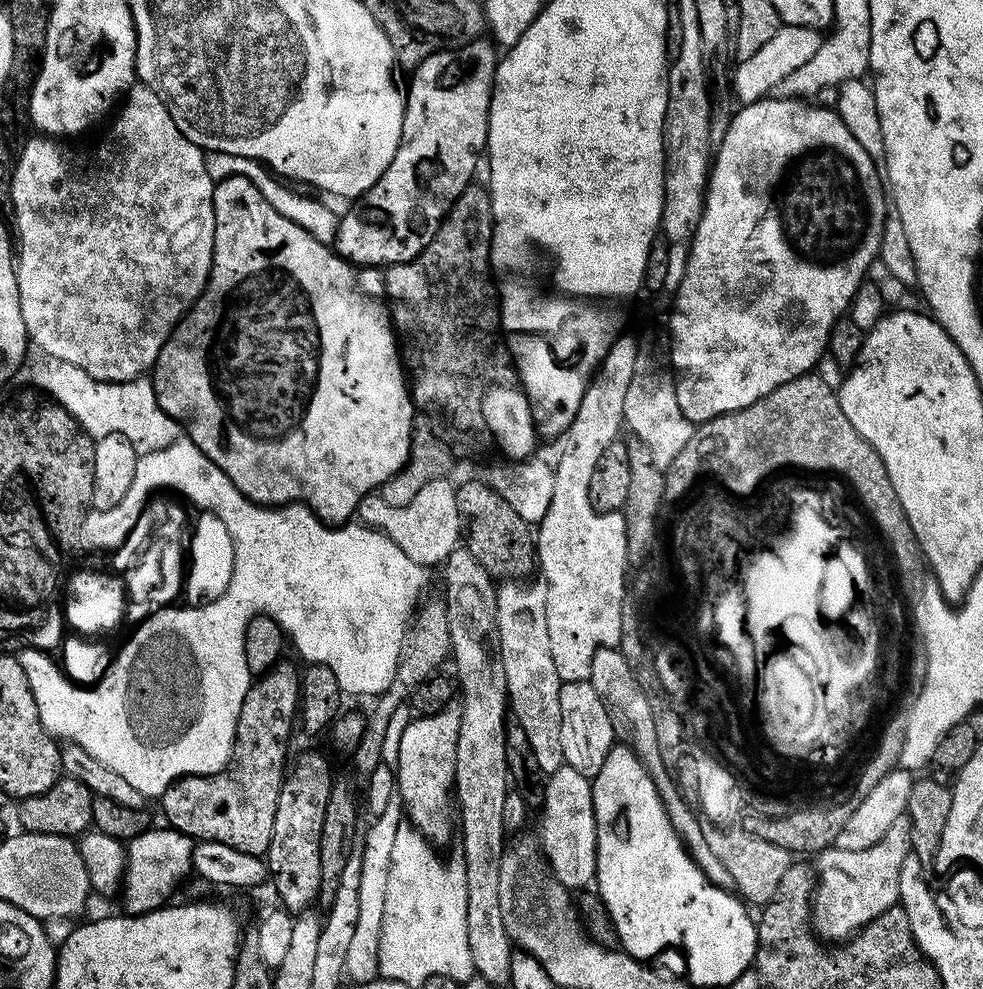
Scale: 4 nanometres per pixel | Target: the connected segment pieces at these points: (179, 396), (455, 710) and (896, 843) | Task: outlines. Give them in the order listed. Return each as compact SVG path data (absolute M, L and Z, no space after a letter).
M234 176L230 180L222 180L216 184L216 189L214 190L214 222L216 223L216 229L214 230L212 269L208 275L206 286L200 291L199 298L188 309L184 319L173 328L171 336L169 336L168 341L162 346L162 350L158 354L156 363L150 372L150 379L156 391L158 406L161 407L161 410L167 416L180 424L181 429L186 433L187 439L191 440L194 446L198 446L198 450L202 450L202 454L206 454L206 458L210 458L210 462L214 462L214 466L218 466L218 470L222 470L222 474L226 474L226 478L230 478L230 482L234 482L234 486L238 486L238 490L247 500L252 500L255 504L263 504L265 506L304 504L318 519L323 520L325 524L329 526L343 525L357 515L364 496L375 493L391 476L398 474L398 470L402 470L402 466L408 460L410 446L412 445L414 405L409 385L406 383L406 372L402 367L402 357L398 351L398 341L394 335L390 313L386 307L383 275L372 266L361 268L353 266L343 256L333 251L329 245L318 242L318 238L306 234L306 230L302 230L302 226L294 226L294 222L290 222L290 218L282 218L282 214L278 214L278 210L274 210L274 206L268 200L267 195L261 192L258 186L254 186L254 182L250 182L250 178Z
M453 702L448 704L440 712L429 712L427 714L417 715L415 718L412 718L409 724L406 726L405 730L402 733L402 740L399 743L398 749L398 764L395 771L395 791L398 793L398 799L402 805L403 811L406 813L407 819L408 816L410 819L411 827L415 828L417 832L421 832L425 840L431 842L433 845L439 846L439 844L444 844L448 840L448 835L453 835L454 832L454 800L453 792L454 785L456 782L456 743L458 742L458 726L460 725L460 710L461 705L459 703Z
M895 831L884 835L876 844L864 850L842 850L831 846L815 857L814 887L812 890L812 930L824 942L843 942L860 931L865 924L878 918L887 908L893 907L898 900L900 887L900 867L906 862L906 840L896 836Z

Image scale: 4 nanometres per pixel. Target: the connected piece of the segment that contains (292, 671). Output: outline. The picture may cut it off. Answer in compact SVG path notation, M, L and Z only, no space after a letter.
M282 658L269 672L263 672L249 683L242 710L238 714L236 740L232 743L232 757L228 759L228 765L213 776L182 776L179 780L172 781L158 800L165 818L168 819L165 820L167 827L192 837L196 842L222 843L223 846L230 846L259 858L267 853L274 830L274 810L280 793L280 782L286 775L284 743L288 740L292 720L294 724L298 716L301 675L299 667L296 669L288 658Z

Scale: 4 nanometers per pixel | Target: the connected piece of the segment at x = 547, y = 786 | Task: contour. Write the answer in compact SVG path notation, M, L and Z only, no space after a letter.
M562 766L544 784L544 809L540 812L538 845L558 883L569 890L584 890L596 875L596 819L592 814L592 781L578 770Z

